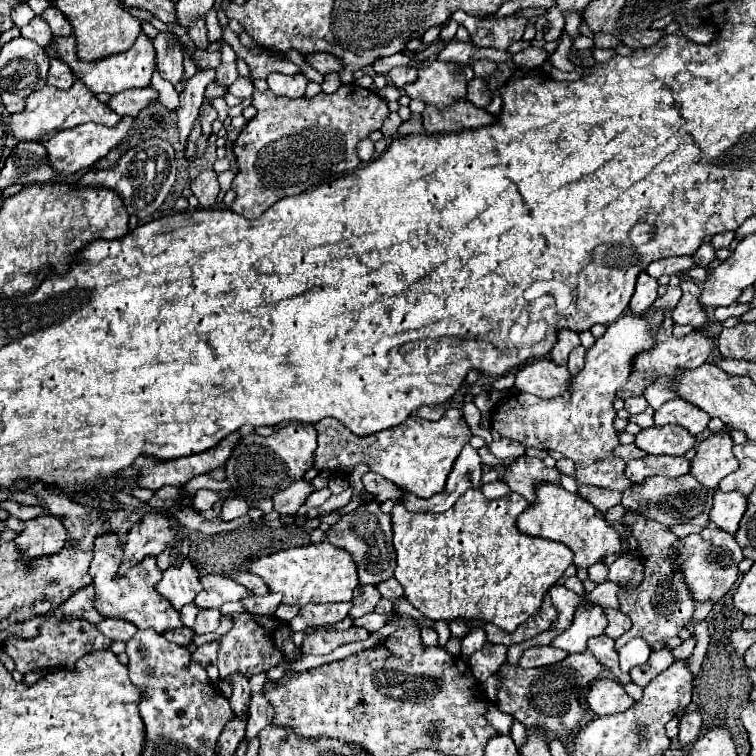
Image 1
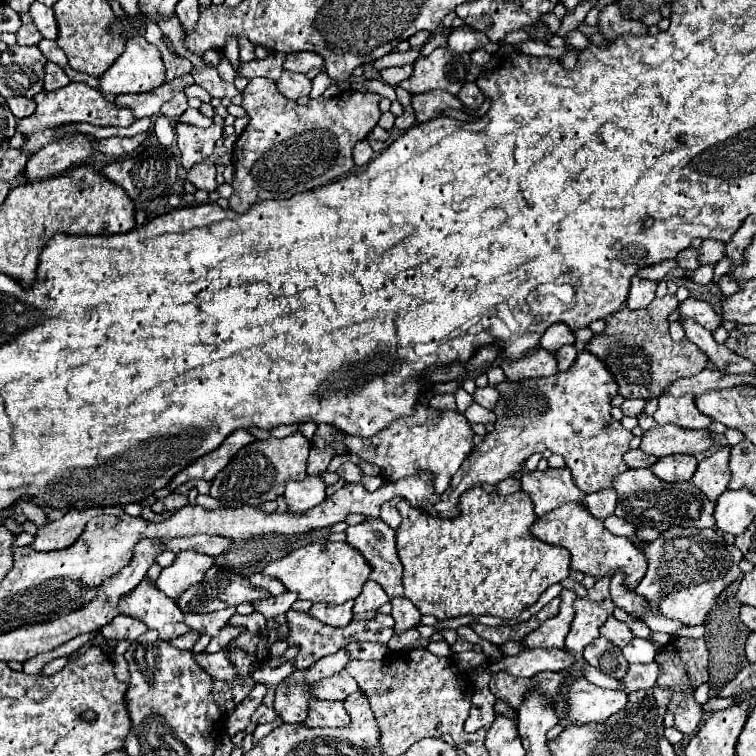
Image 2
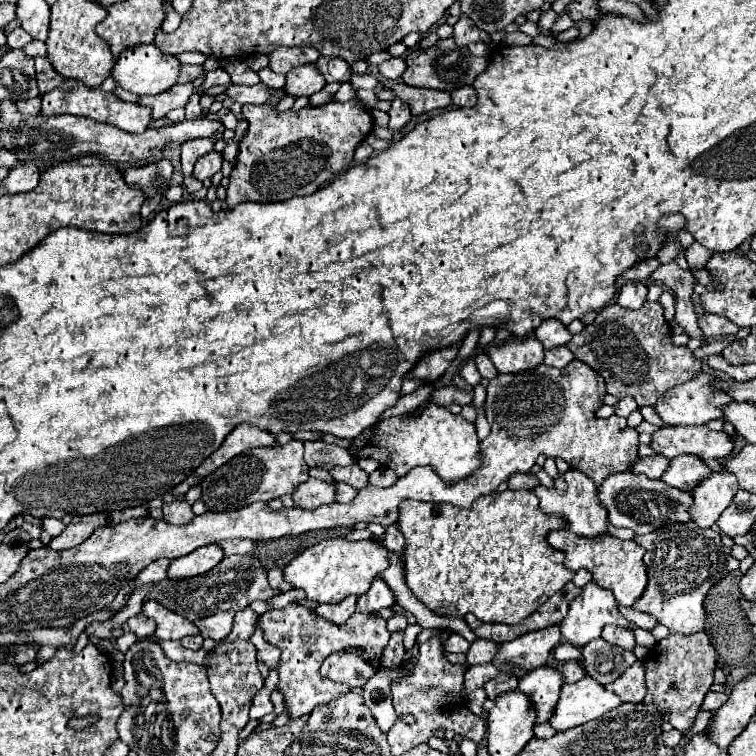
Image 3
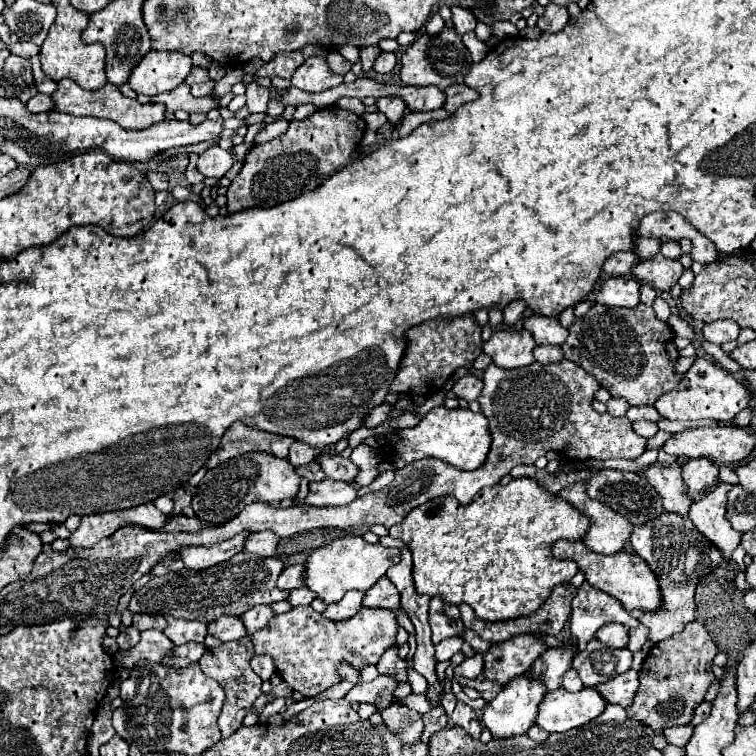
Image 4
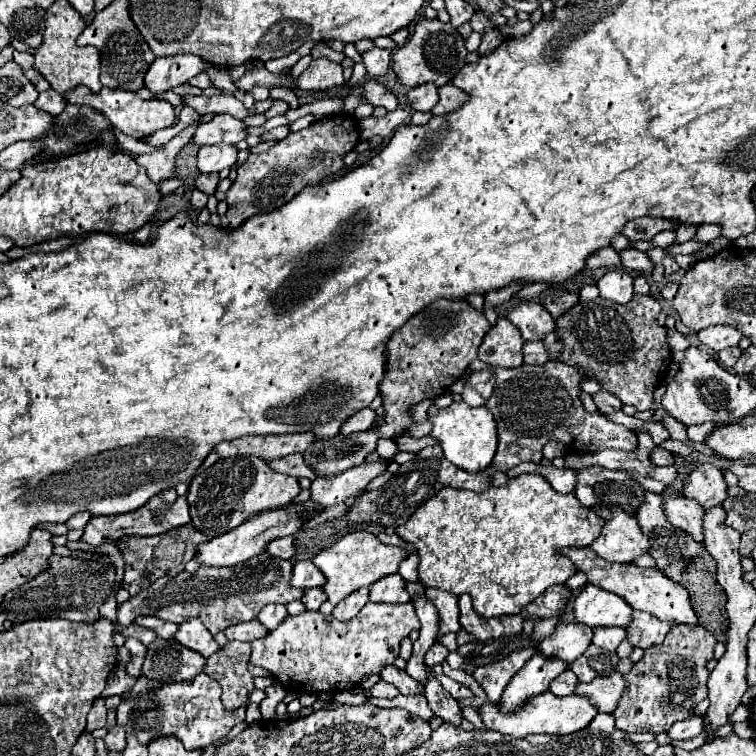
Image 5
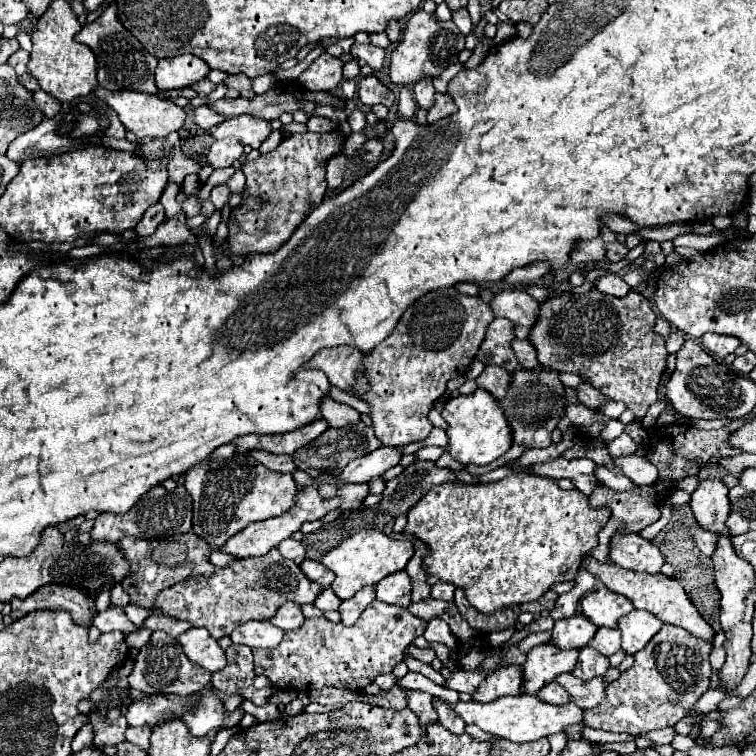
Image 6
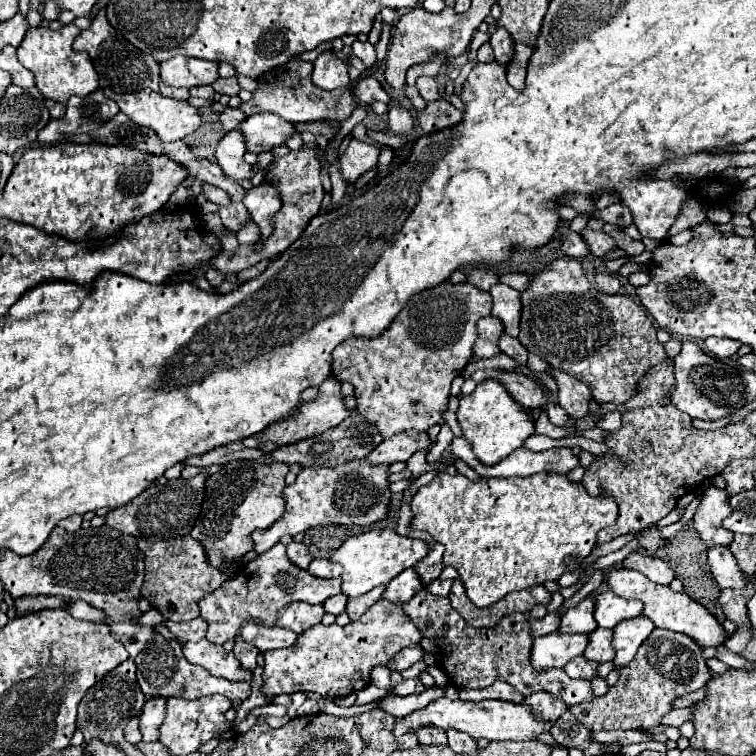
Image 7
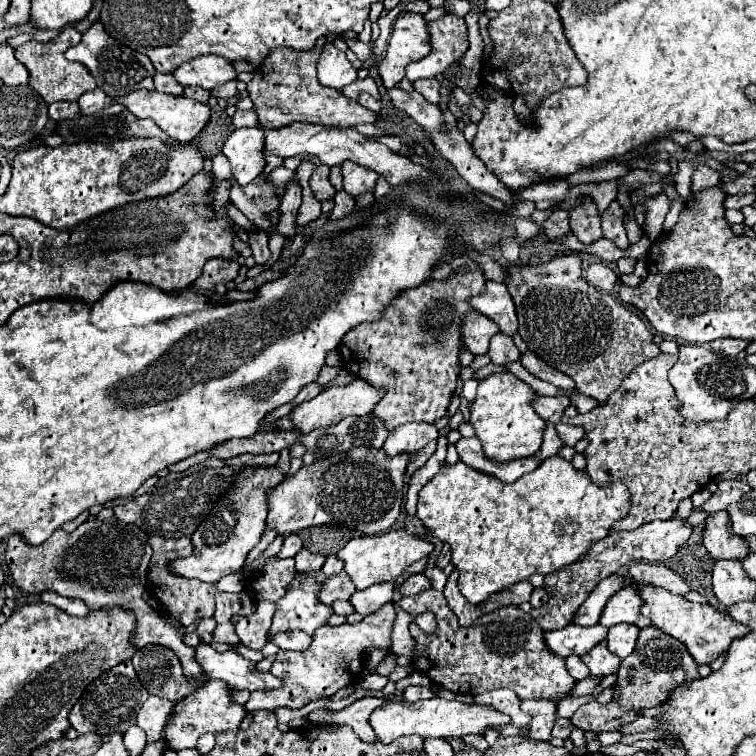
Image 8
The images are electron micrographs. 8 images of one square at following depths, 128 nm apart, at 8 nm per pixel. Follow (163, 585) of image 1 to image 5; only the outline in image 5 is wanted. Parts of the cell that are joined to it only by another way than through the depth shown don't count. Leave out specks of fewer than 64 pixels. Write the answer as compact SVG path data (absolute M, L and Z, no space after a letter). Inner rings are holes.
M304 502L304 504L290 504L288 510L282 510L282 512L262 512L256 520L246 520L246 524L240 524L238 528L234 528L234 532L226 532L208 542L202 542L196 548L194 560L202 566L234 566L234 564L246 562L248 558L262 554L270 540L294 534L304 524L302 510L320 510L320 506L314 506L312 502Z

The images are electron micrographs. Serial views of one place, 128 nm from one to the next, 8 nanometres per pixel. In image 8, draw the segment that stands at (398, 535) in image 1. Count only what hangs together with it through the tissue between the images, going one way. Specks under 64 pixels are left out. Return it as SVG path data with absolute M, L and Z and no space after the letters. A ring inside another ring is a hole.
M550 456L542 462L542 466L538 466L538 470L522 476L520 480L512 482L512 484L504 484L500 480L496 480L494 476L488 476L488 474L482 474L470 466L464 466L464 464L456 464L456 466L442 466L440 472L420 490L418 494L418 506L416 506L416 516L422 520L422 524L428 528L428 532L432 536L436 536L438 540L444 540L450 544L452 548L452 564L458 568L460 572L460 580L458 580L458 586L460 586L460 592L464 594L464 598L472 604L480 604L482 600L488 600L494 592L500 592L502 588L508 588L510 584L518 584L522 580L528 580L532 574L542 574L542 576L548 576L550 572L558 572L558 568L566 568L566 564L574 564L574 560L578 560L578 556L584 556L586 554L586 548L590 548L590 544L602 540L610 526L614 526L618 520L622 520L626 514L628 514L628 508L630 508L630 492L626 490L626 486L622 482L612 482L610 488L600 488L596 484L590 482L590 478L586 476L586 472L580 472L580 470L574 470L574 466L564 460L562 456Z

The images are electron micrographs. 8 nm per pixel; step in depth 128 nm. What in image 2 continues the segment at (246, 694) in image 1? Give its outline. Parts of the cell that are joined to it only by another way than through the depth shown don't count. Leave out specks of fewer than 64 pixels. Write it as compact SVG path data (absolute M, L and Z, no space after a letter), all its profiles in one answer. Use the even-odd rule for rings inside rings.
M218 652L218 654L194 654L196 662L206 668L206 672L212 676L212 678L218 678L222 682L228 682L228 684L234 684L238 680L242 680L242 676L238 676L238 670L234 668L234 664L230 664L226 652Z

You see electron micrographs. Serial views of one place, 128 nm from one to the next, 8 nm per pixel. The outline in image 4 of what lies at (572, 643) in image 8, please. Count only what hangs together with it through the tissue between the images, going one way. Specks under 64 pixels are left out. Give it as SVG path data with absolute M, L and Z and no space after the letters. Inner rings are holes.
M526 674L510 680L506 684L506 688L502 688L502 692L486 706L484 716L482 716L482 722L492 732L492 738L506 740L512 736L526 736L528 730L534 726L534 720L538 714L538 704L542 702L544 694L546 694L546 688L538 680L526 678Z

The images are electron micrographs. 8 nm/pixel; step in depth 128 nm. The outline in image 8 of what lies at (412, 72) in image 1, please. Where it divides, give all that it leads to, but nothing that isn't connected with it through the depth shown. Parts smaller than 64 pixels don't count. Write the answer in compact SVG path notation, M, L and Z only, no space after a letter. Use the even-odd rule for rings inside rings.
M348 40L346 44L348 44L348 48L358 56L360 62L366 62L366 60L370 58L370 54L372 54L372 46L370 46L370 44L364 44L364 42L360 42L360 40Z

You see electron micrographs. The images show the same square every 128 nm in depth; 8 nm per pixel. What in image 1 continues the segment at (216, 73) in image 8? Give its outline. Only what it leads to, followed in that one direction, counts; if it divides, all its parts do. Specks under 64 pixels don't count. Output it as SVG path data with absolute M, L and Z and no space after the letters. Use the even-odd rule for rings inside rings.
M140 34L136 38L136 42L132 44L132 48L128 52L120 52L120 54L112 54L100 60L92 60L92 62L82 62L78 58L76 52L76 38L74 36L54 36L54 52L56 56L68 64L72 68L72 74L76 80L82 80L90 92L100 94L100 92L108 92L108 94L118 94L122 90L130 90L130 88L146 88L150 84L150 76L156 64L156 52L152 46L152 40L146 34Z

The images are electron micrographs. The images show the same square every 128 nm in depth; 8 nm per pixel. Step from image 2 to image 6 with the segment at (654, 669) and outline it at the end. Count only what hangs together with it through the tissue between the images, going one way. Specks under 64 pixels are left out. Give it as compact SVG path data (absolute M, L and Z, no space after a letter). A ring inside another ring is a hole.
M560 674L556 678L556 682L560 682L568 690L570 698L580 708L598 706L604 700L604 694L606 694L606 688L608 688L608 682L602 676L596 676L596 678L588 680L588 682L582 682L574 674Z

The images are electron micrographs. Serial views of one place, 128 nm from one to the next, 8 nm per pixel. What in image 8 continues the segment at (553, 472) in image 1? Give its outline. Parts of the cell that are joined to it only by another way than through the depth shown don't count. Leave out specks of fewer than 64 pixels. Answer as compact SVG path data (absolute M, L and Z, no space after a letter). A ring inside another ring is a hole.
M630 564L630 576L632 582L640 584L654 584L660 588L666 588L672 594L684 594L688 592L688 584L672 570L668 570L664 564Z

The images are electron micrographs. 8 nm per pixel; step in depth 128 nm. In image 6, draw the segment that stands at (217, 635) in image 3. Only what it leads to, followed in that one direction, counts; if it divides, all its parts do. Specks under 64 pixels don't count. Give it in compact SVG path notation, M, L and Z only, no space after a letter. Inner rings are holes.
M252 620L246 622L242 626L238 626L230 638L236 644L246 644L250 648L274 648L280 644L284 636L284 630L274 628L274 624L270 624L268 620Z

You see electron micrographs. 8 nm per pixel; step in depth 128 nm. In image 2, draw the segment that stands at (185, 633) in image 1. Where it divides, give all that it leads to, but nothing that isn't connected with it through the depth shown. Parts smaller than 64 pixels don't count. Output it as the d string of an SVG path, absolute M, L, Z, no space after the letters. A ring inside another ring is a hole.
M190 630L188 634L182 634L182 636L176 636L174 640L170 640L170 644L176 646L176 648L182 648L182 650L192 650L192 646L194 646L194 642L198 638L200 638L200 634L194 632L194 630Z

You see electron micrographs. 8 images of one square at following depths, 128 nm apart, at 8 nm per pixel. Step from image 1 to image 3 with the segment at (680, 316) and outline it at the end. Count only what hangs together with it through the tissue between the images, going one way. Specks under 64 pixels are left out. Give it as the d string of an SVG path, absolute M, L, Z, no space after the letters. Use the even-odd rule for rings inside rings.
M702 314L698 318L698 324L704 332L706 338L710 336L720 336L720 334L736 334L740 328L736 324L732 324L728 318L722 316L714 316L714 314Z

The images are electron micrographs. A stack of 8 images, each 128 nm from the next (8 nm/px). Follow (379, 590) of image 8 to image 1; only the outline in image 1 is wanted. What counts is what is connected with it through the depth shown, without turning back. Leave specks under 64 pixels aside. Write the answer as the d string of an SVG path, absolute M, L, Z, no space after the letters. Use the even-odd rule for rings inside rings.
M330 602L330 604L306 604L300 608L300 614L290 620L294 632L304 630L308 626L324 626L336 624L348 616L352 602Z

